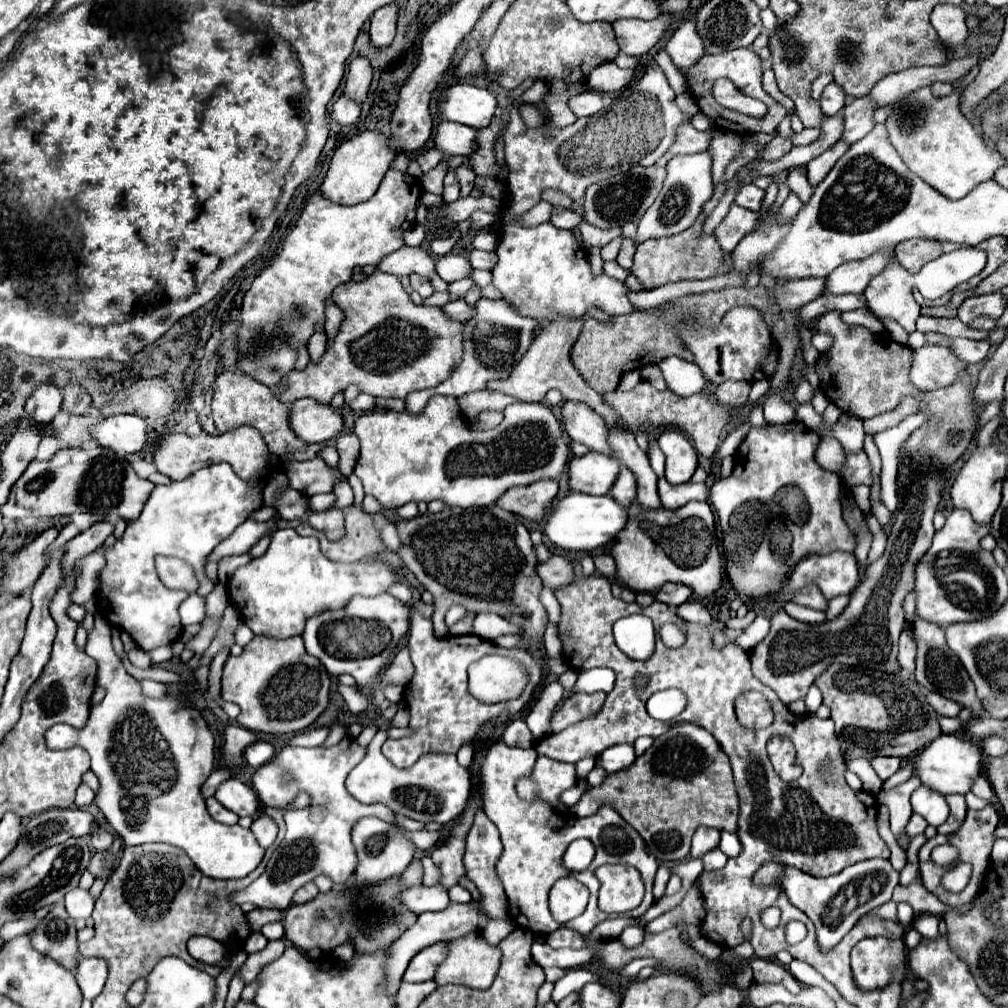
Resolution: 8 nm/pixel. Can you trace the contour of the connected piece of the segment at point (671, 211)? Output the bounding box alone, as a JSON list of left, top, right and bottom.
[636,152,714,244]

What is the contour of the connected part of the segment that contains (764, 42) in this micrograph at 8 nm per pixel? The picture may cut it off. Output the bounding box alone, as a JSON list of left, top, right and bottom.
[752,32,770,60]

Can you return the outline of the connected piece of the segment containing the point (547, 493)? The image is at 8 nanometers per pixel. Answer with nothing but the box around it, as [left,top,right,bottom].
[496,480,558,522]

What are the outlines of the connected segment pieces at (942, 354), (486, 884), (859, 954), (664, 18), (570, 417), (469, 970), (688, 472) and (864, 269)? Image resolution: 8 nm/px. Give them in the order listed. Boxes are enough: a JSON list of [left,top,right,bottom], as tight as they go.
[[910,346,964,390],[464,810,508,918],[852,936,906,990],[614,14,674,56],[562,402,612,454],[434,932,500,990],[658,428,698,484],[824,252,894,294]]

